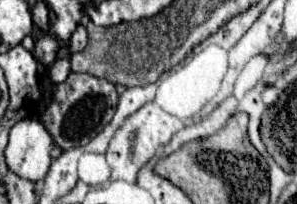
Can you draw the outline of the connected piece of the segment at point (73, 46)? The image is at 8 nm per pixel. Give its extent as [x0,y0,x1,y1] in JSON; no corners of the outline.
[69,25,88,51]

